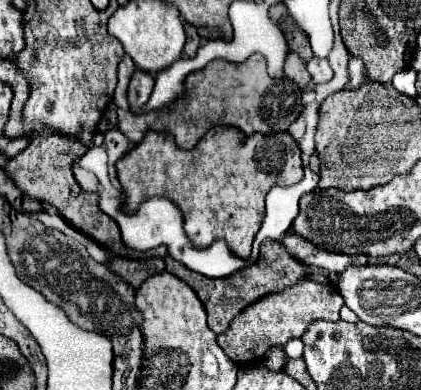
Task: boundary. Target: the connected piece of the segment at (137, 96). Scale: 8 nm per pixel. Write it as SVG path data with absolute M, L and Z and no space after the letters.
M135 70L131 84L129 84L129 104L131 108L143 108L149 100L149 94L153 90L153 74L143 72L143 70Z

